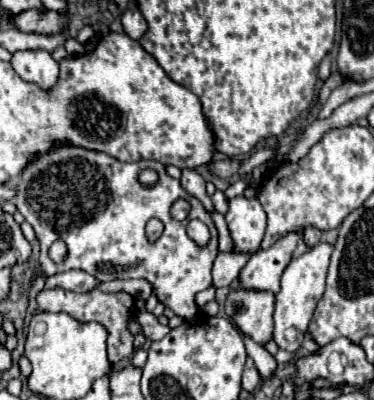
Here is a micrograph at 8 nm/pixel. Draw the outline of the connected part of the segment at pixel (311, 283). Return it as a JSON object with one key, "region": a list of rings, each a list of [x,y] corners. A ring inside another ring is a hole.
{"region":[[[318,243],[304,255],[292,259],[290,265],[286,267],[286,271],[282,273],[280,291],[276,293],[276,311],[274,311],[274,341],[280,349],[294,353],[302,345],[304,333],[308,329],[308,323],[316,309],[316,303],[320,301],[320,297],[324,293],[324,281],[326,281],[326,271],[328,271],[328,263],[330,263],[330,253],[332,253],[332,245]],[[288,329],[294,329],[294,335],[288,335]]]}

